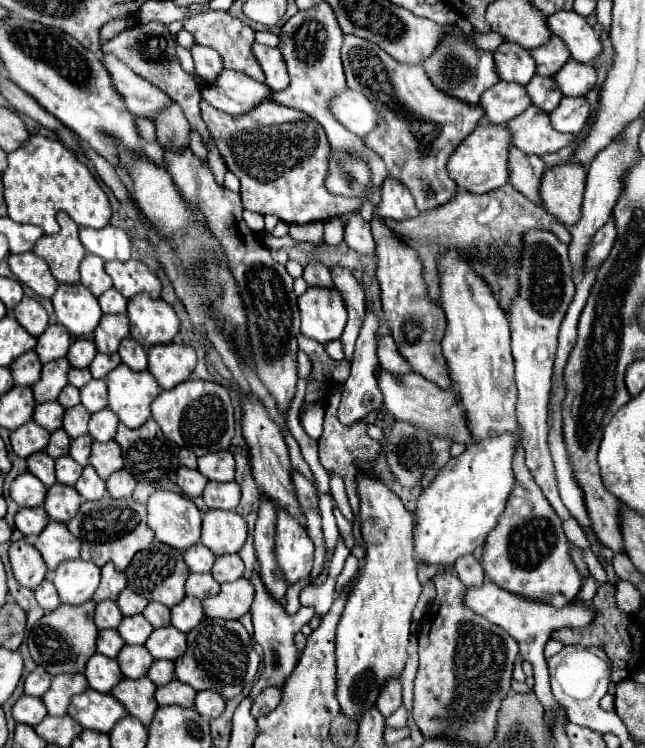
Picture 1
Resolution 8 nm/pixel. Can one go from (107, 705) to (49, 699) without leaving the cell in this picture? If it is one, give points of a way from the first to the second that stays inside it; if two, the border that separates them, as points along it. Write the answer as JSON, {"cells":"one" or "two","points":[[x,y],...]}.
{"cells":"two","points":[[67,714],[67,708],[69,707],[72,697],[74,695],[84,693],[84,691],[87,691],[89,688]]}

